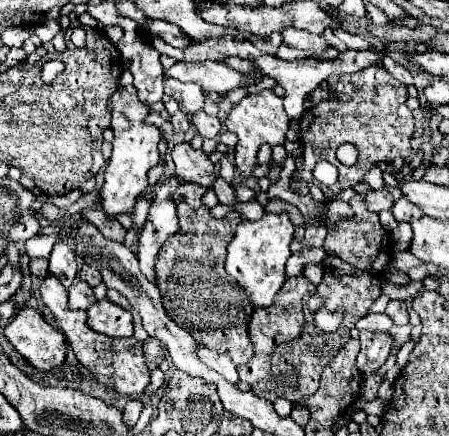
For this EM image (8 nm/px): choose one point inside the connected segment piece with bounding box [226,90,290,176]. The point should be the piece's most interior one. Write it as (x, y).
(258, 119)

